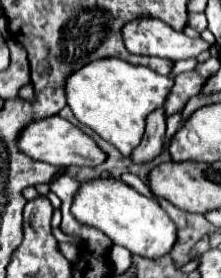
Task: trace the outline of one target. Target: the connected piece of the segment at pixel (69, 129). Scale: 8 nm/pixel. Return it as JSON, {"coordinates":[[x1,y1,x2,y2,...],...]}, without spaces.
{"coordinates":[[53,116,53,118,45,118,41,122,33,122,29,128,23,130,21,138,19,138,19,148,31,156,33,160,41,160,53,166,99,166,107,154,95,144,95,140,91,136,87,136,81,128,73,126,71,122,67,122,61,116]]}

